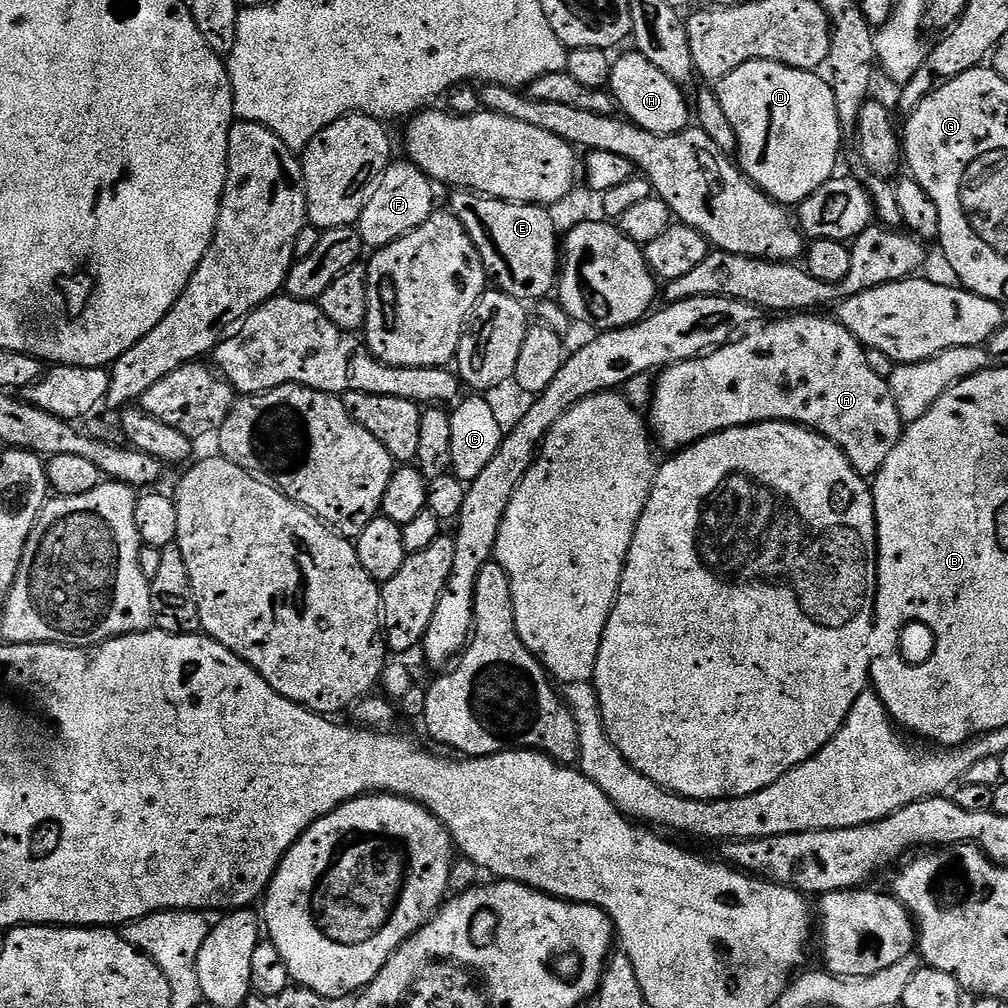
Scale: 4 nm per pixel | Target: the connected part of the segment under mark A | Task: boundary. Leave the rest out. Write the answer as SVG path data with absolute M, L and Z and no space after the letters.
M784 314L779 318L772 318L769 324L764 324L761 328L753 327L745 331L735 342L723 344L721 348L713 348L712 351L704 353L702 356L695 356L692 360L683 360L677 364L670 365L663 369L655 377L655 388L650 407L650 432L655 443L660 444L668 451L668 454L675 454L683 449L689 448L692 444L704 440L707 436L712 436L716 432L725 432L731 428L744 428L747 424L765 424L771 420L786 420L794 424L800 424L804 428L810 428L814 432L820 433L830 442L834 442L840 449L848 455L848 461L854 466L854 470L859 476L865 478L875 477L878 470L882 470L882 462L890 458L890 450L898 446L902 435L902 421L898 414L898 406L894 406L892 391L888 389L888 382L885 377L874 374L870 366L866 363L866 349L846 326L842 326L840 321L828 314Z

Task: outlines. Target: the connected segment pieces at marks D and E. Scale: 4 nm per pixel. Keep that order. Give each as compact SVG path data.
M755 60L754 62L746 62L742 66L738 66L738 70L734 70L730 74L726 74L726 78L722 78L715 85L714 91L718 102L722 102L722 110L726 114L726 118L730 118L730 126L734 126L734 134L738 138L738 164L745 176L752 183L757 184L760 189L767 194L772 200L778 204L785 206L799 206L806 198L810 198L810 194L814 194L814 190L818 190L827 182L837 175L836 159L840 156L840 140L842 141L842 133L840 123L838 122L838 110L834 106L834 90L831 83L827 79L824 80L815 71L807 72L801 68L791 68L785 64L779 64L773 60Z
M456 190L451 195L449 209L470 234L493 287L523 304L547 299L557 285L562 260L560 238L549 209L482 197L467 190Z

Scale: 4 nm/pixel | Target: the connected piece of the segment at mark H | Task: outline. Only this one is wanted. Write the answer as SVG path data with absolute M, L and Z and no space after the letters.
M629 50L625 56L617 55L613 59L610 91L616 97L619 111L650 134L678 134L689 127L690 104L689 101L688 104L684 101L684 96L680 93L683 92L681 85L666 78L666 74L658 70L658 66L646 62L646 58L640 52Z

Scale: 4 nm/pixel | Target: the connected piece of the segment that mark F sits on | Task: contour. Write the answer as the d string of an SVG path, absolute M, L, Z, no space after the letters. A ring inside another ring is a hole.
M401 158L388 165L388 168L376 184L370 202L366 202L366 210L362 210L358 221L360 239L369 249L379 250L398 242L406 234L418 230L426 218L437 207L436 196L432 193L433 181L428 175L407 159Z

